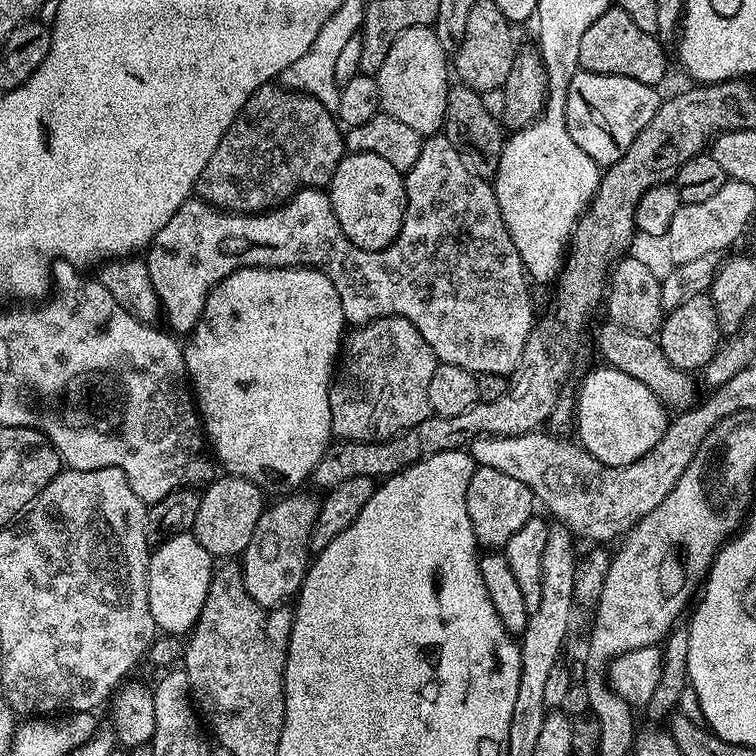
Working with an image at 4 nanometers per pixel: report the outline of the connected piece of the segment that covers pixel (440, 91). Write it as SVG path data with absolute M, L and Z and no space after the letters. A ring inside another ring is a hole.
M428 26L408 28L392 43L386 62L375 73L383 115L406 122L410 130L424 138L439 133L444 126L448 101L448 72L450 76L450 56L435 31Z

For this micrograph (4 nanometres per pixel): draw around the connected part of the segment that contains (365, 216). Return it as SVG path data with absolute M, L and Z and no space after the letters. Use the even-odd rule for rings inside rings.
M348 152L341 156L327 193L344 237L353 249L375 254L396 241L396 235L404 225L404 206L408 203L404 181L405 177L390 166L386 158L378 158L369 152Z

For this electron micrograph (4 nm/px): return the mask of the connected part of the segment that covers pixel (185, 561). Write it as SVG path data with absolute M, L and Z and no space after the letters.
M177 532L169 535L165 544L155 545L154 551L148 557L148 601L150 614L154 618L157 629L164 634L189 633L196 627L202 614L202 606L206 602L206 594L210 590L212 573L214 571L214 558L198 542L198 538L191 532Z

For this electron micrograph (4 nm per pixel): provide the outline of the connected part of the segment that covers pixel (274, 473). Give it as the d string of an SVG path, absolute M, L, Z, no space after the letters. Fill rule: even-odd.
M303 266L298 268L241 268L239 272L234 272L220 281L209 292L204 315L200 317L196 327L190 333L192 341L184 348L184 366L188 370L189 381L194 382L194 403L202 421L203 431L206 433L207 443L214 456L214 451L216 451L215 459L217 461L220 459L224 463L225 473L241 476L261 486L285 484L288 487L285 489L296 490L303 485L300 483L319 466L320 459L323 458L324 451L328 448L328 440L333 439L328 389L345 332L346 321L342 293L338 285L323 270L313 270Z

